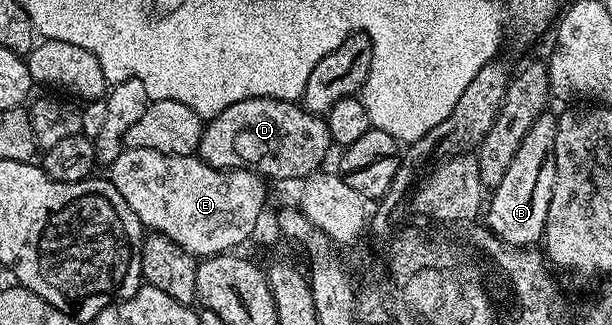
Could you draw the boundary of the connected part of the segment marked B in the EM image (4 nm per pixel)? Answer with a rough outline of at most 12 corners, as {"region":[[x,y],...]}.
{"region":[[556,118],[534,120],[486,202],[508,246],[544,237],[556,179]]}

